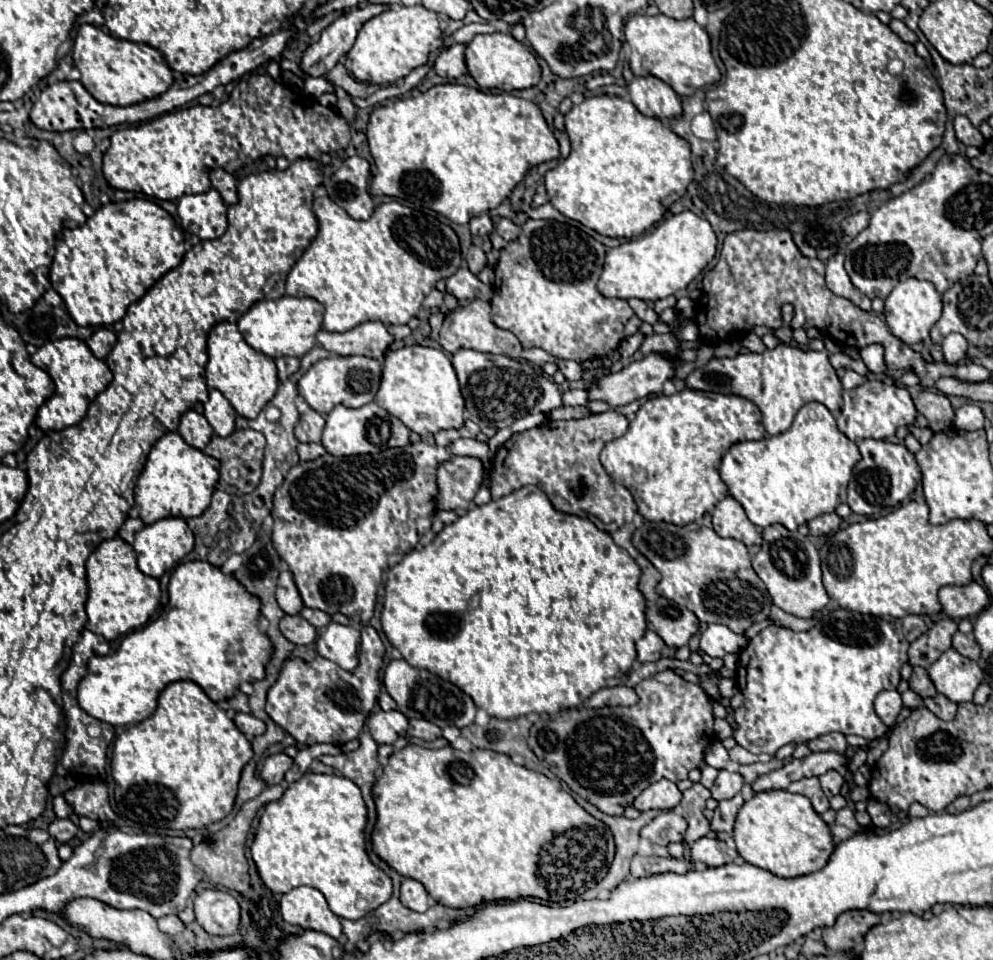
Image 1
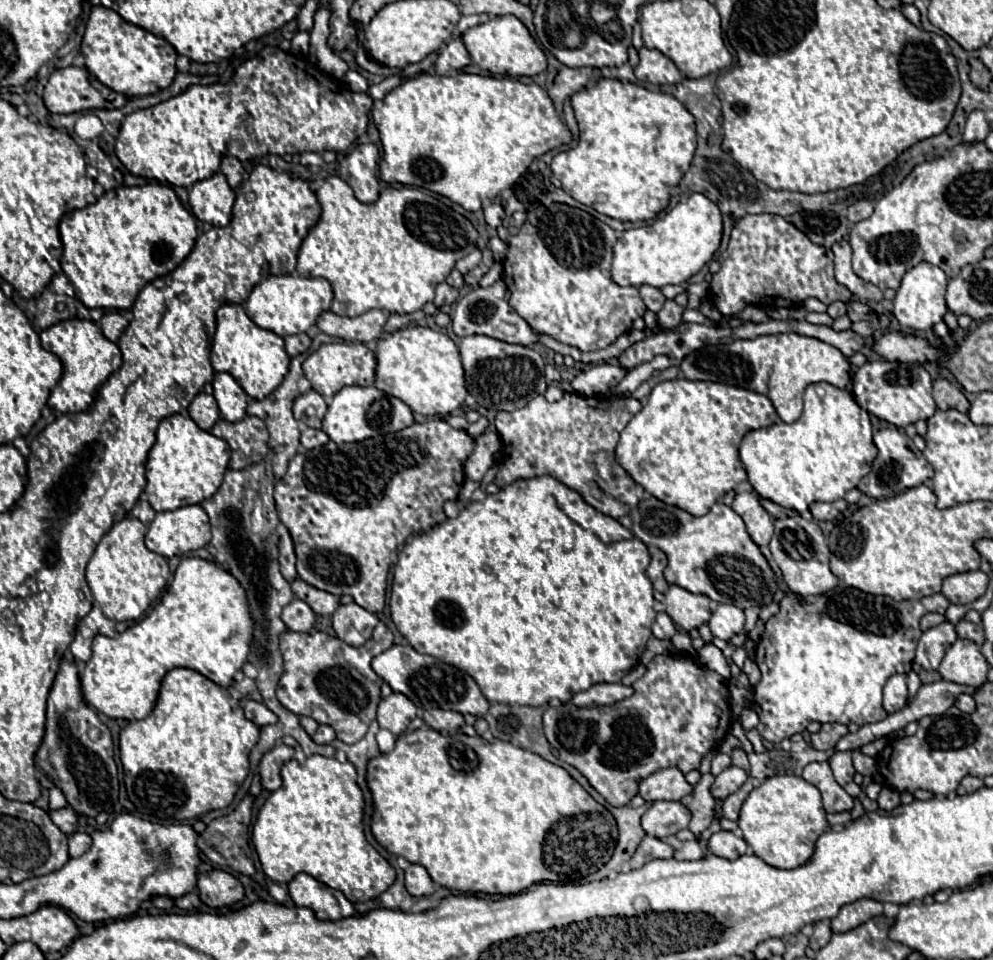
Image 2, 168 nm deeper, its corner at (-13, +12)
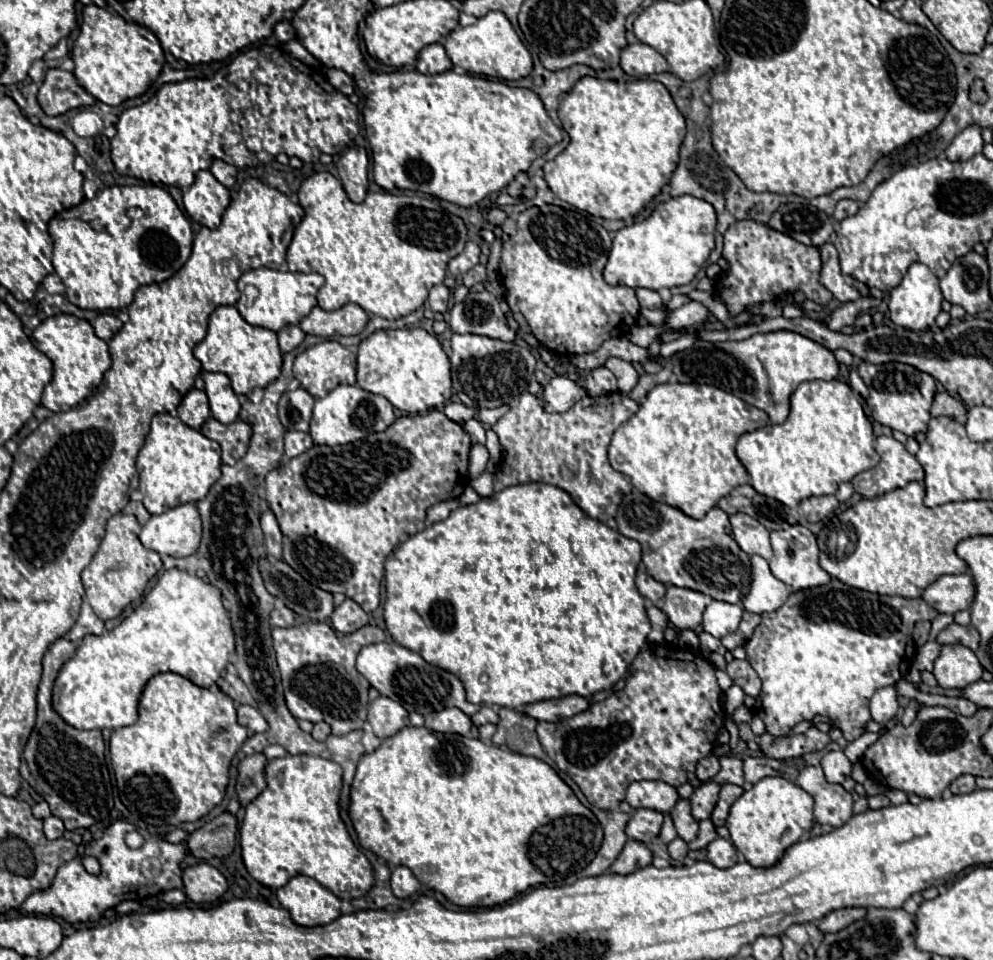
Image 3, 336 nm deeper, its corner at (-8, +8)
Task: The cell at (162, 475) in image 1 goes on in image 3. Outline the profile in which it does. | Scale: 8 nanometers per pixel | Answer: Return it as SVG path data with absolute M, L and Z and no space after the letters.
M170 413L154 415L146 443L136 459L136 469L140 473L138 489L144 495L144 507L152 515L160 515L166 509L184 503L198 503L220 479L220 465L220 445L216 441L204 437L200 431L188 427Z

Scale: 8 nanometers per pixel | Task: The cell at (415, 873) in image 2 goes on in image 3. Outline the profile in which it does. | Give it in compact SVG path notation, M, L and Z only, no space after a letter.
M396 867L392 871L392 891L400 899L408 899L420 891L420 881L408 867Z

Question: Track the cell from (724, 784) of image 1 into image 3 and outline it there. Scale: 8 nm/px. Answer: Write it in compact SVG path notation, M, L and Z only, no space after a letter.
M708 781L708 783L702 783L694 795L692 795L692 815L696 819L708 819L716 801L718 801L718 793L720 793L720 783L716 781Z

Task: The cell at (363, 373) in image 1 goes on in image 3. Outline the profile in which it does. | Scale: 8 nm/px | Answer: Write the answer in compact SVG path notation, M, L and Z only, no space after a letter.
M320 341L306 351L302 351L294 361L294 377L312 397L326 397L338 385L354 385L356 383L356 353L342 347L338 341Z

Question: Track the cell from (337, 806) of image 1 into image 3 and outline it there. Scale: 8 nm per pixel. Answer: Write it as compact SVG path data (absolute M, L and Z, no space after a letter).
M286 755L272 759L266 765L268 787L246 807L246 817L240 827L242 859L248 873L262 885L278 889L284 885L284 871L294 875L306 875L316 879L320 885L330 889L338 899L360 899L374 885L374 871L366 855L354 845L348 835L346 823L340 817L340 789L342 789L342 767L338 763L316 757L316 755Z

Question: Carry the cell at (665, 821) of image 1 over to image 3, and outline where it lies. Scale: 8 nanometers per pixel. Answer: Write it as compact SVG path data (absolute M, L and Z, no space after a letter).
M636 809L626 827L626 833L628 837L640 843L650 843L658 837L662 823L664 823L664 813L654 809Z

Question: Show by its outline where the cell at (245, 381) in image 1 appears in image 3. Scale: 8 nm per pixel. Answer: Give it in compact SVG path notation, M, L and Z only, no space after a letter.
M216 307L210 315L208 333L202 343L196 345L194 357L206 371L224 373L232 381L232 389L238 395L248 395L256 387L274 383L282 369L282 351L278 347L276 333L264 327L246 323L236 307Z

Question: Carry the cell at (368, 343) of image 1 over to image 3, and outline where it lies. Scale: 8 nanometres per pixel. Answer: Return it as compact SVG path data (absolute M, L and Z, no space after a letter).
M348 303L338 311L324 311L320 307L314 307L310 315L300 321L300 327L308 335L330 339L332 335L360 335L366 323L368 313L362 307Z

